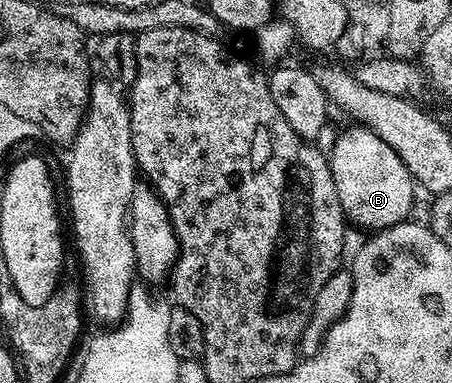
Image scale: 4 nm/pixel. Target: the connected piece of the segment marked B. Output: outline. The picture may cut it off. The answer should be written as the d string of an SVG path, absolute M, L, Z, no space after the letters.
M351 126L334 138L333 149L329 151L330 167L346 220L368 231L406 222L417 192L408 167L370 127Z

